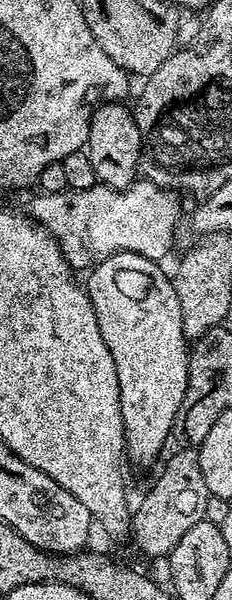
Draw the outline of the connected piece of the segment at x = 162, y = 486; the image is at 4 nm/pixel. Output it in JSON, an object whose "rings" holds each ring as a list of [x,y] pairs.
{"rings":[[[179,448],[164,464],[163,471],[156,476],[155,483],[148,488],[139,506],[137,502],[134,507],[131,528],[140,552],[151,558],[166,559],[171,550],[177,548],[177,540],[181,540],[193,524],[204,521],[208,497],[198,449]]]}

